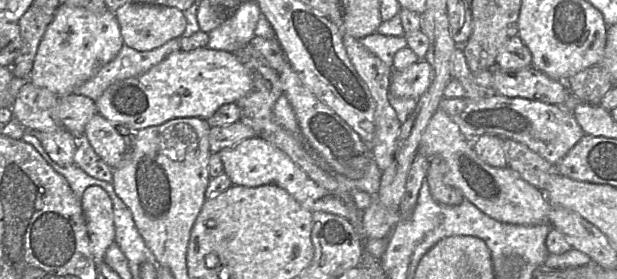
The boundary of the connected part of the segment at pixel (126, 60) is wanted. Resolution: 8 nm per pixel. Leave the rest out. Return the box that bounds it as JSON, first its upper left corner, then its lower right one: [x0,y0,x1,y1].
[75,38,181,101]

